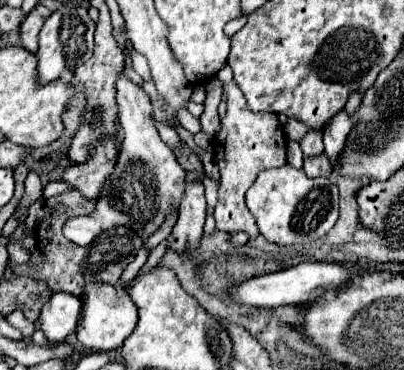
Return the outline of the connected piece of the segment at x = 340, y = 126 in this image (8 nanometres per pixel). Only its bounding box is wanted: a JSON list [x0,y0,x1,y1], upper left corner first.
[324,111,352,165]

